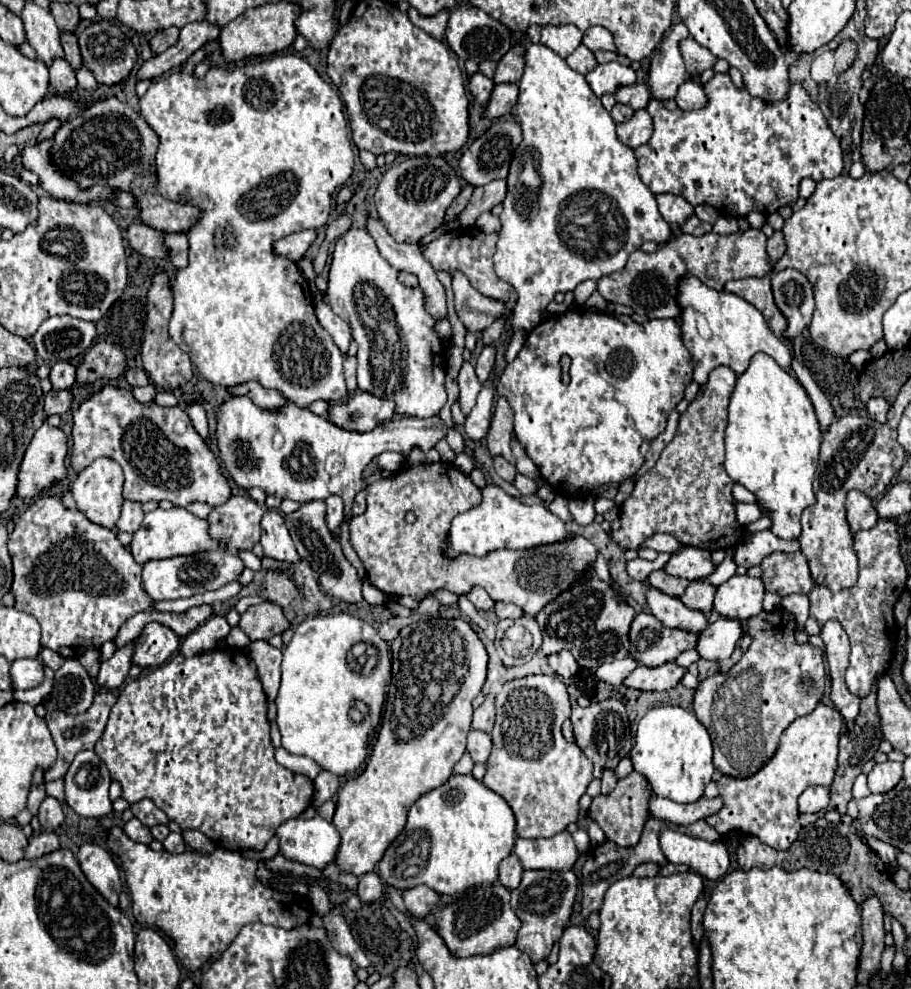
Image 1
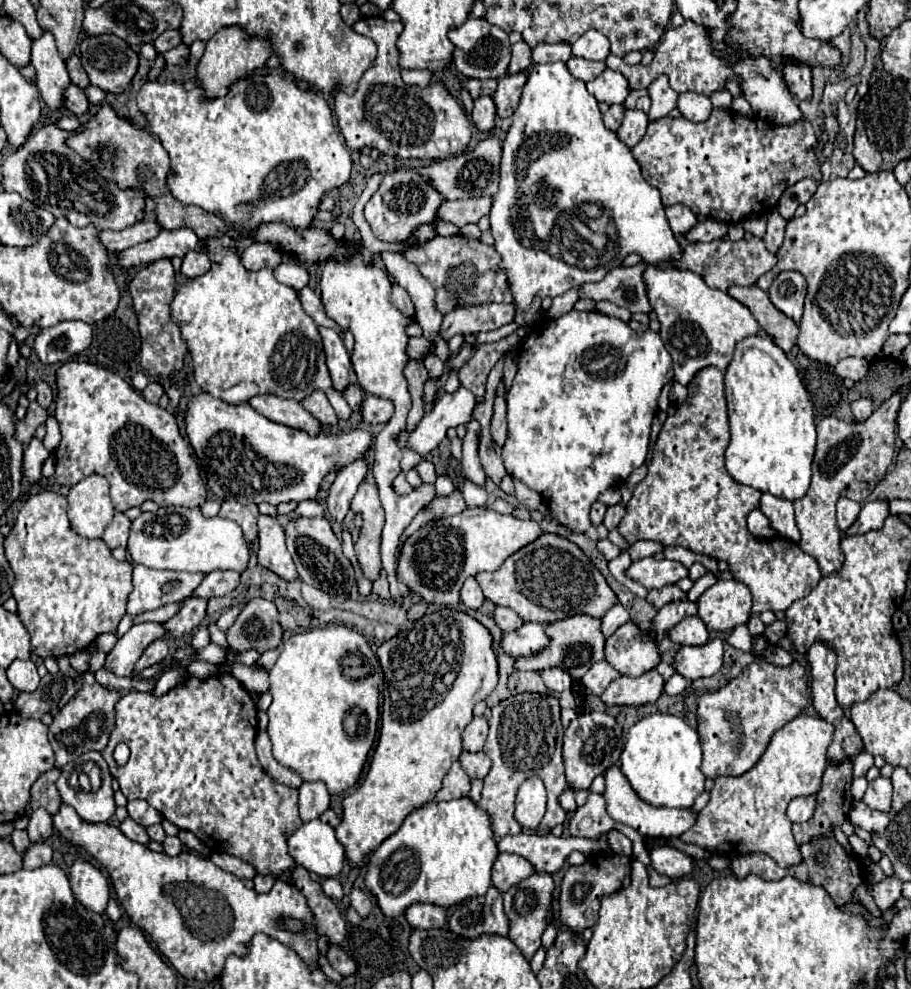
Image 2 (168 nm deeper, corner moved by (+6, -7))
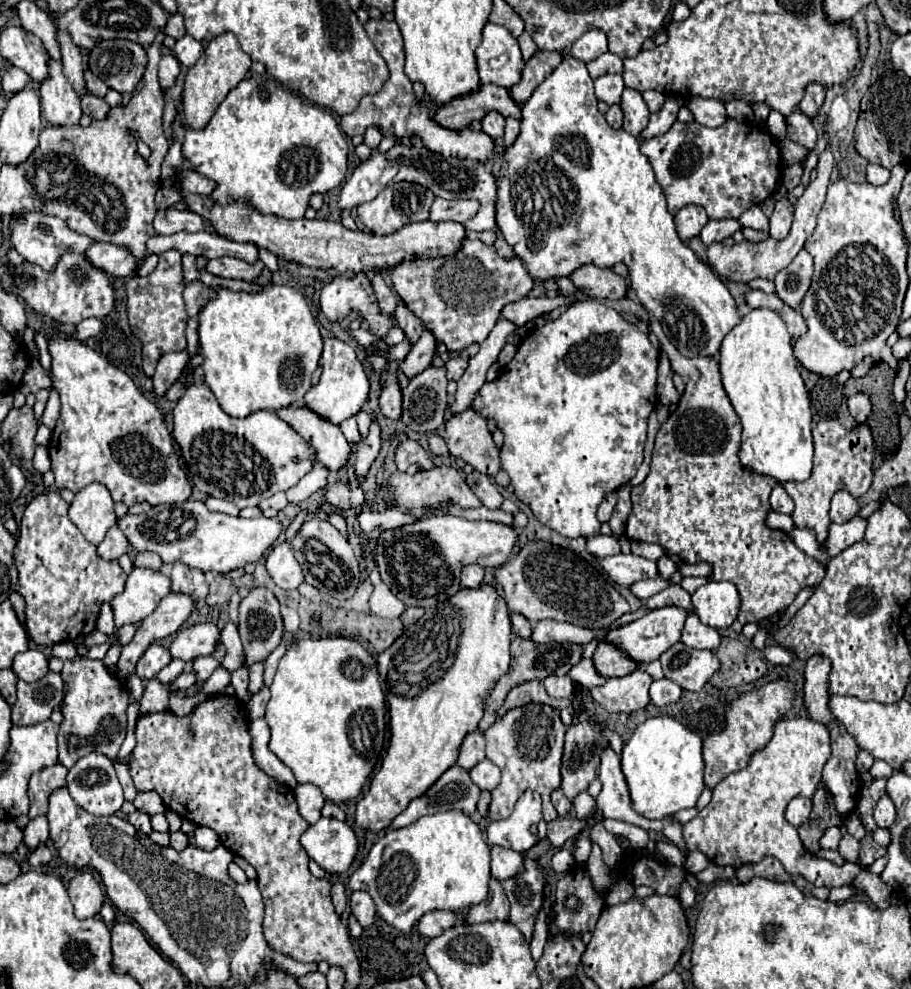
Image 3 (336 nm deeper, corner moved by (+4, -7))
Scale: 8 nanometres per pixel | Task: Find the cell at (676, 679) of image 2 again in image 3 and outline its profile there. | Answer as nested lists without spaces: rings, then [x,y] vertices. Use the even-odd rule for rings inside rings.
[[[661,678],[661,680],[655,680],[651,684],[651,690],[649,690],[649,696],[651,696],[651,702],[655,706],[667,706],[671,702],[675,702],[679,696],[681,696],[681,686],[677,686],[673,680],[667,680],[667,678]]]

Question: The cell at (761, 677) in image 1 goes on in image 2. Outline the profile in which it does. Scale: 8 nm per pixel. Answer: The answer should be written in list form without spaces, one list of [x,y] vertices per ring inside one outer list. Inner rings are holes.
[[[759,658],[725,688],[703,694],[697,708],[697,730],[703,742],[703,774],[707,778],[717,778],[741,776],[751,770],[765,752],[771,736],[801,714],[807,700],[807,676],[799,662],[777,668]]]

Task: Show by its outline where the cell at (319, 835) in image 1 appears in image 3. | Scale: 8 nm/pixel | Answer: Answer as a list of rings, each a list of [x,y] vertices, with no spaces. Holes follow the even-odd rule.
[[[321,818],[303,832],[301,846],[325,872],[341,874],[349,870],[357,854],[357,836],[347,822]]]

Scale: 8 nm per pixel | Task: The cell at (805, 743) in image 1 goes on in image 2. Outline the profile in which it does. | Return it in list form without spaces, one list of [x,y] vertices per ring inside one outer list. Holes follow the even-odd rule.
[[[799,714],[777,730],[761,760],[741,776],[719,776],[711,790],[709,804],[697,814],[697,822],[679,836],[719,856],[737,858],[743,854],[769,854],[781,868],[801,864],[801,852],[791,834],[791,820],[785,810],[797,796],[817,794],[827,766],[827,746],[833,738],[833,724],[819,716]]]

